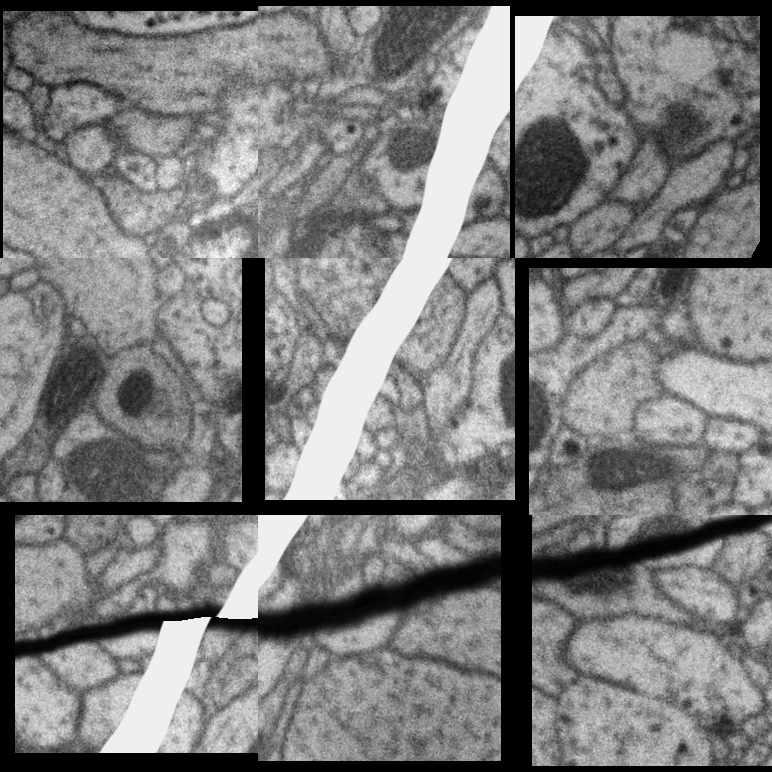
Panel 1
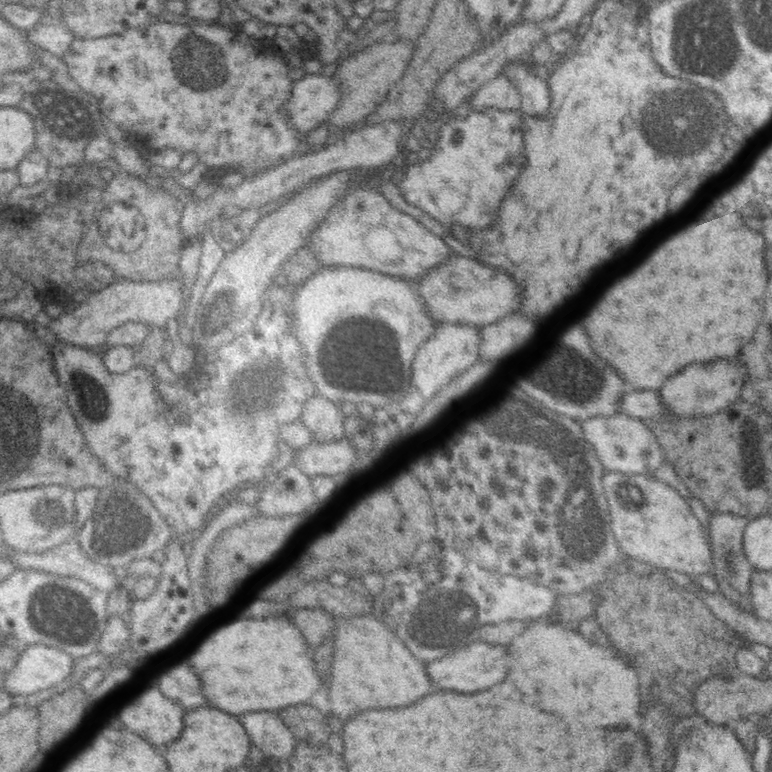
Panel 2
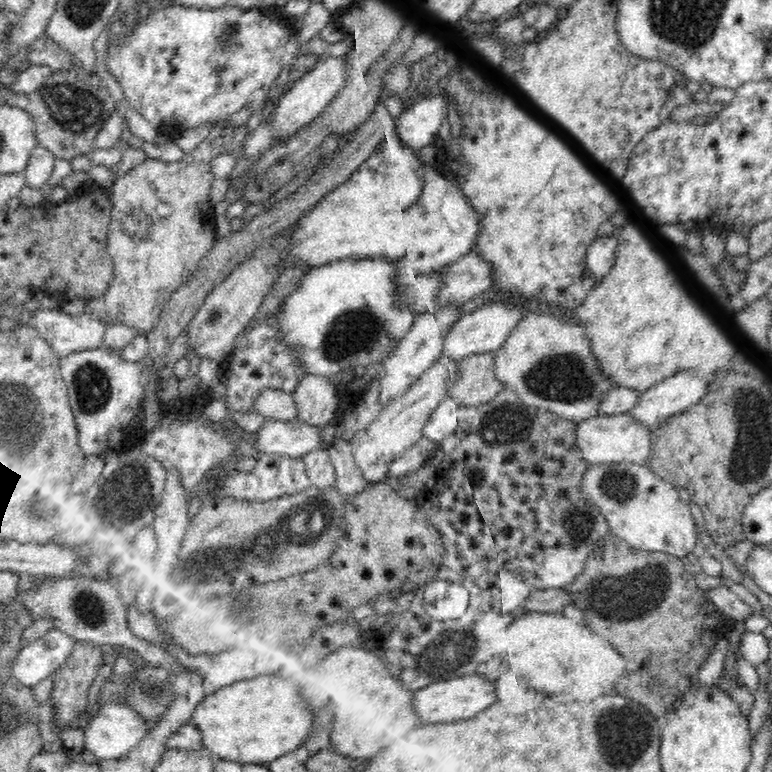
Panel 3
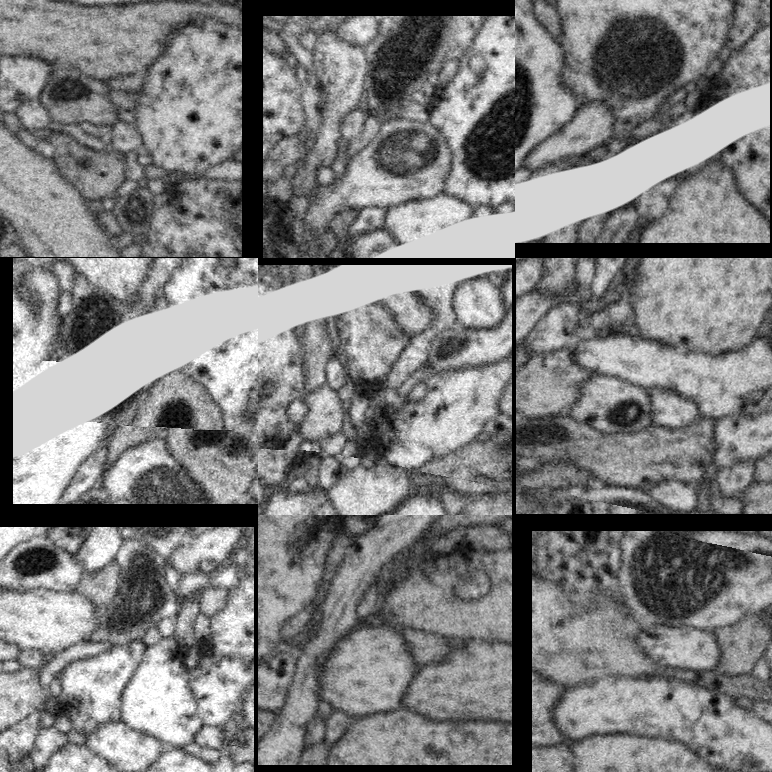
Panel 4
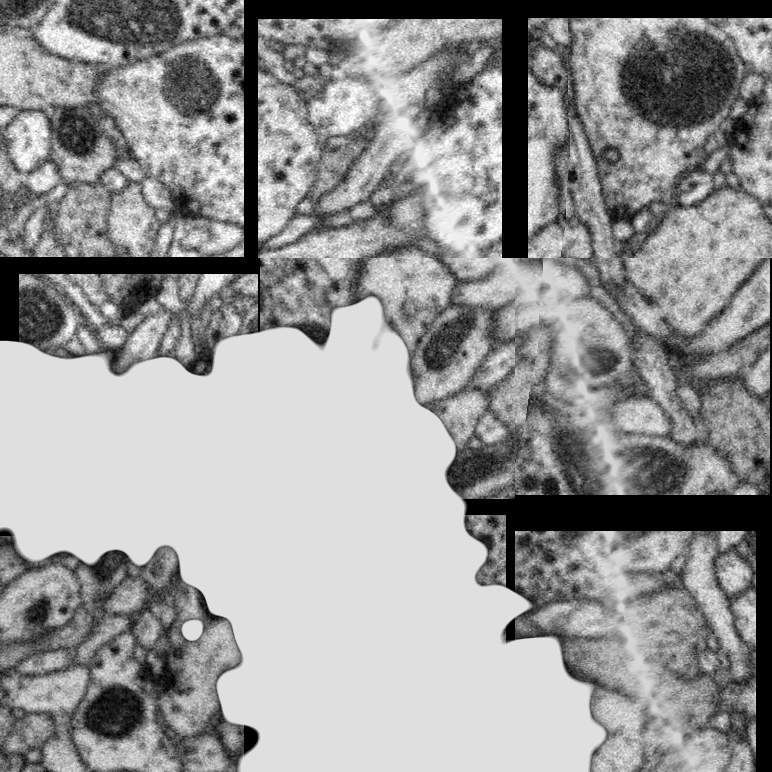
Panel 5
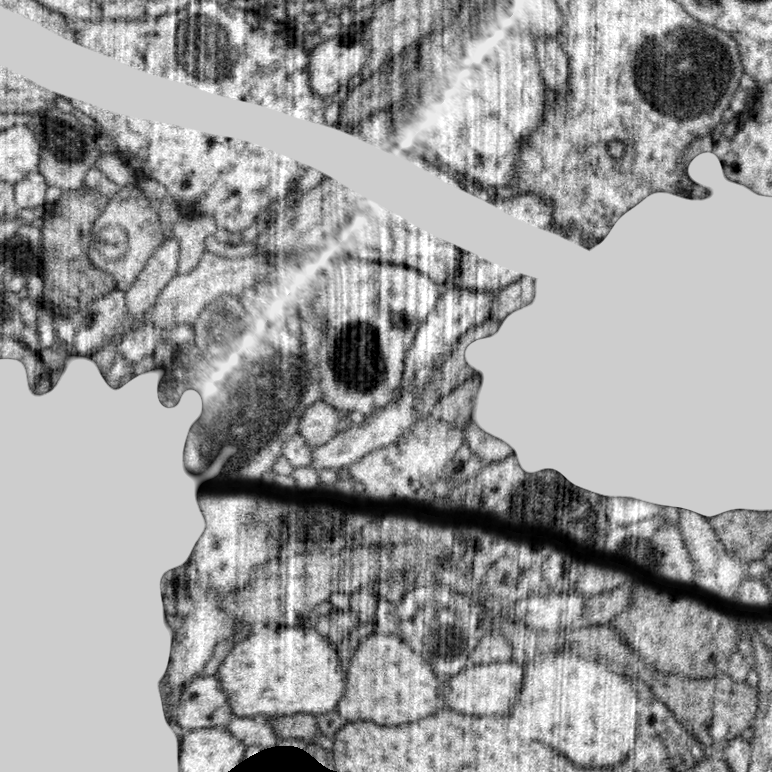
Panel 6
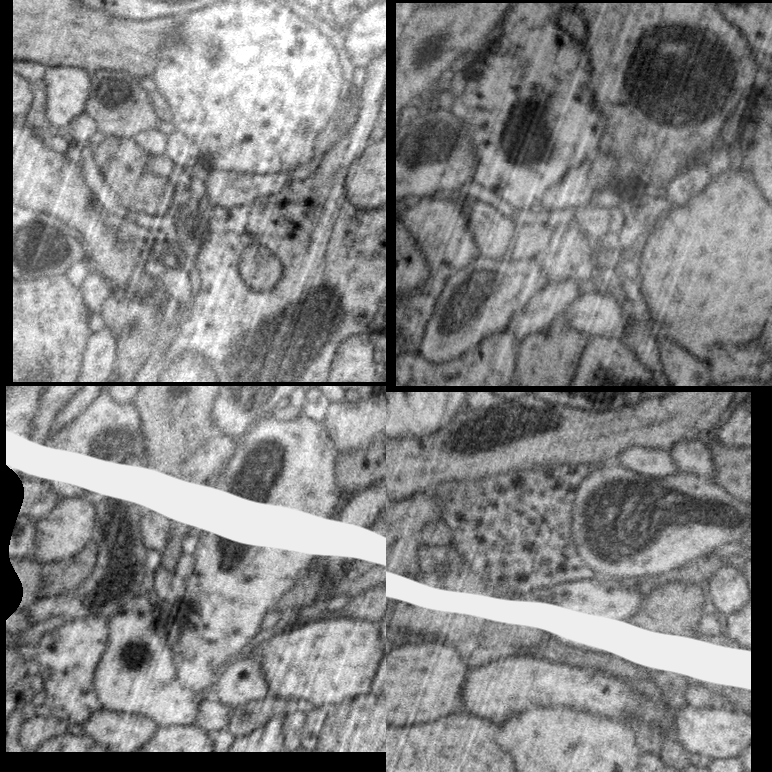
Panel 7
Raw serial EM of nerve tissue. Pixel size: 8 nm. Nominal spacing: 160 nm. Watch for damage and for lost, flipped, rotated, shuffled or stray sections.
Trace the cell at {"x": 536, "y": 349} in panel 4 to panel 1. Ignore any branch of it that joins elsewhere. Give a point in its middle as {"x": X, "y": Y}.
{"x": 587, "y": 320}

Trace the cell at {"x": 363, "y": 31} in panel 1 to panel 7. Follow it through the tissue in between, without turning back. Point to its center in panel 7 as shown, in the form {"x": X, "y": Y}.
{"x": 380, "y": 29}

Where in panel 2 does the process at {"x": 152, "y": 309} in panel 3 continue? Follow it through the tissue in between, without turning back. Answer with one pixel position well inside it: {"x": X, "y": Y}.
{"x": 160, "y": 257}

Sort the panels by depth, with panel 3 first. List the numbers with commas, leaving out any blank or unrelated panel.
3, 2, 6, 5, 7, 4, 1

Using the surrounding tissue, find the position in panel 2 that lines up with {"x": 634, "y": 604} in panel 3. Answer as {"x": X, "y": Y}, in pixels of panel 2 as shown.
{"x": 639, "y": 617}

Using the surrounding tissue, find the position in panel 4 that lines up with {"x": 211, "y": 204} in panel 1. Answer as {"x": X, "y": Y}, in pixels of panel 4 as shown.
{"x": 178, "y": 169}

